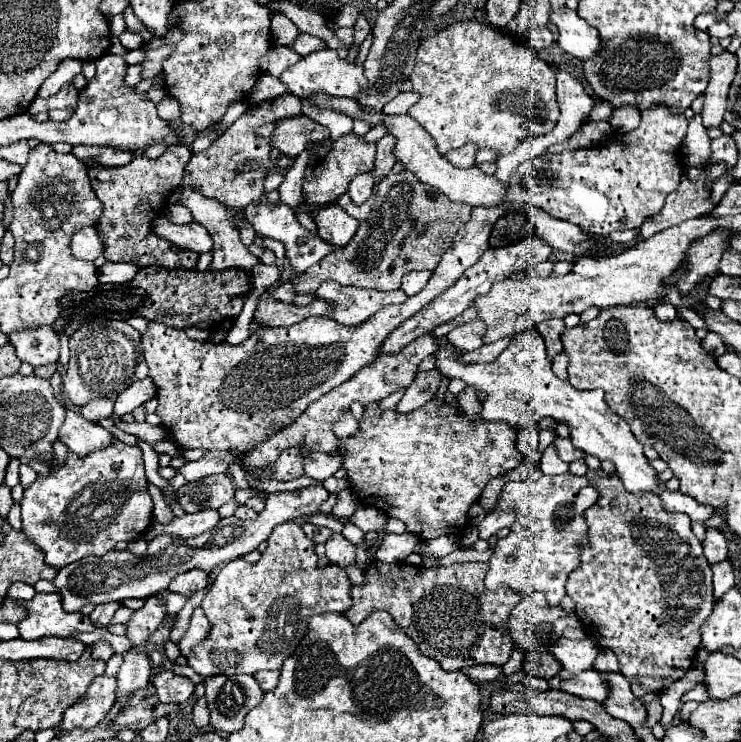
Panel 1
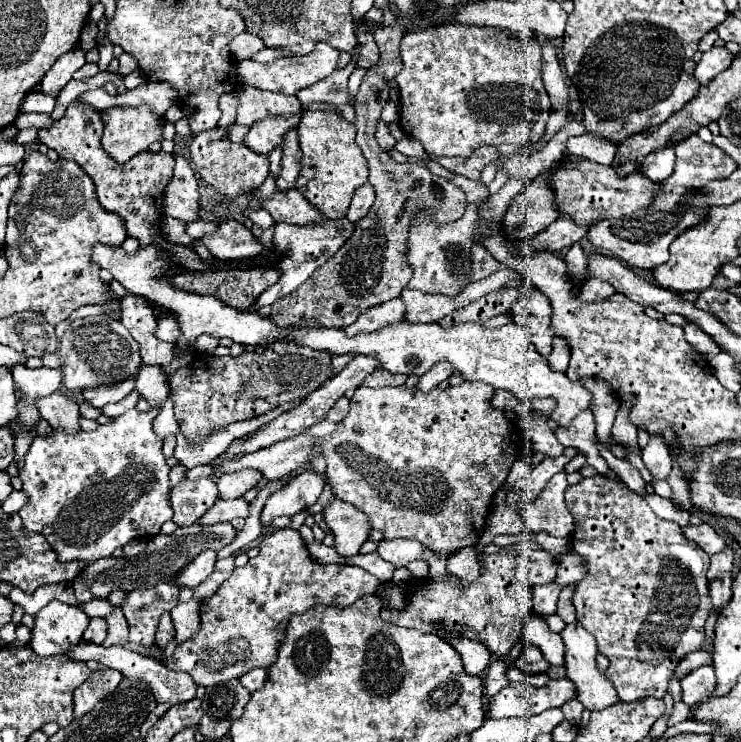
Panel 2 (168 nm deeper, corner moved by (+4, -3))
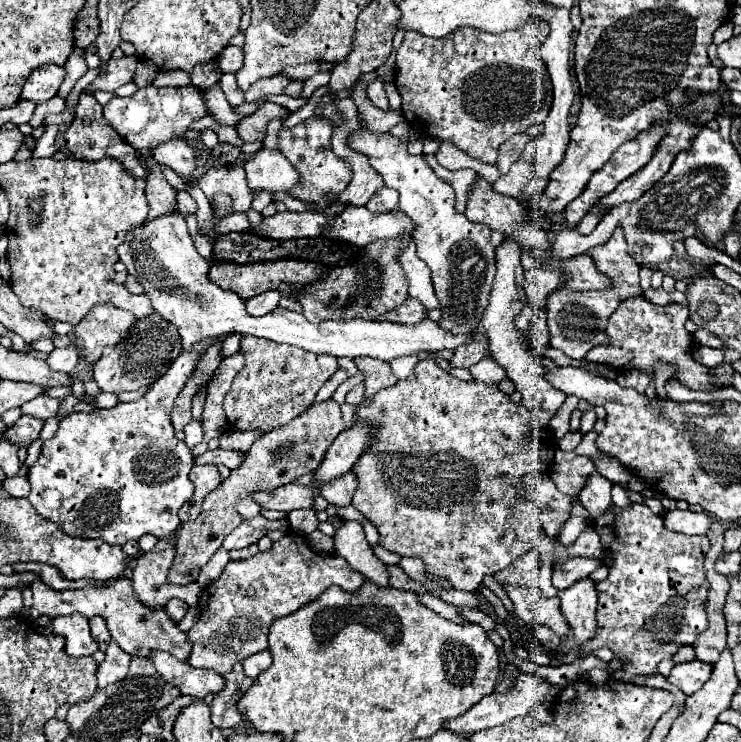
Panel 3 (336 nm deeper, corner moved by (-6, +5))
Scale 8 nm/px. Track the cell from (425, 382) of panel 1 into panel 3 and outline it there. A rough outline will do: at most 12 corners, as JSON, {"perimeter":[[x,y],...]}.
{"perimeter":[[478,333],[454,349],[450,365],[468,369],[486,355],[488,339]]}

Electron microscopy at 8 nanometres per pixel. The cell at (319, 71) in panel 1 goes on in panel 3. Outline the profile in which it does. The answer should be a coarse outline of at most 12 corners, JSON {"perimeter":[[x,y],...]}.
{"perimeter":[[320,63],[286,67],[280,77],[306,81],[320,71]]}

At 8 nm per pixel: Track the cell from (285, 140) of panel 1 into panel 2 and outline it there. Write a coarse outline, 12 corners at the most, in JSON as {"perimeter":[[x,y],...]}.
{"perimeter":[[302,115],[266,117],[246,135],[246,147],[270,153]]}

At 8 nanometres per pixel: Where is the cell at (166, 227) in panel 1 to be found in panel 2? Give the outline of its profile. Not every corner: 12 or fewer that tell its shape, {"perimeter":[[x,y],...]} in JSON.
{"perimeter":[[226,221],[204,237],[208,251],[222,259],[256,257],[260,239],[240,221]]}

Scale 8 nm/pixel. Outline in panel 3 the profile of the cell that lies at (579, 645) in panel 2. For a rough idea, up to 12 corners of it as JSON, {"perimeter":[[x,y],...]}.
{"perimeter":[[594,581],[558,591],[576,645],[596,635]]}

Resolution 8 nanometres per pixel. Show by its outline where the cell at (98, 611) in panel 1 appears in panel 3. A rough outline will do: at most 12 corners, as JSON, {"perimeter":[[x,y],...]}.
{"perimeter":[[102,617],[90,619],[90,631],[98,643],[110,643]]}

